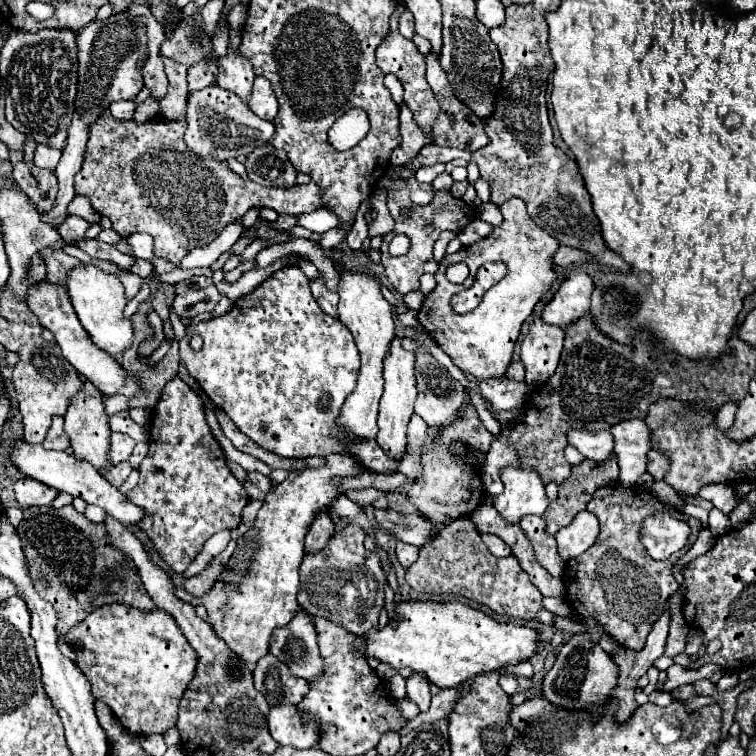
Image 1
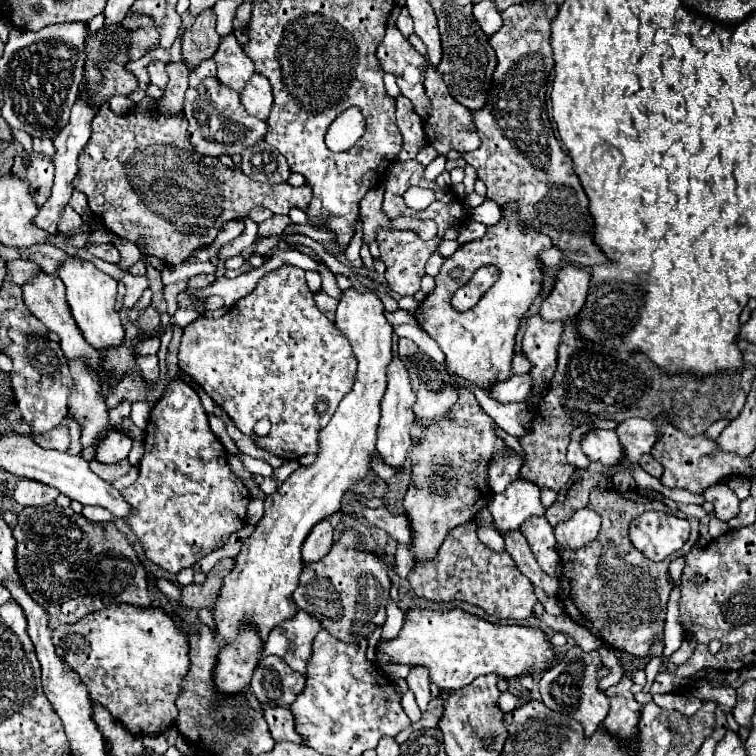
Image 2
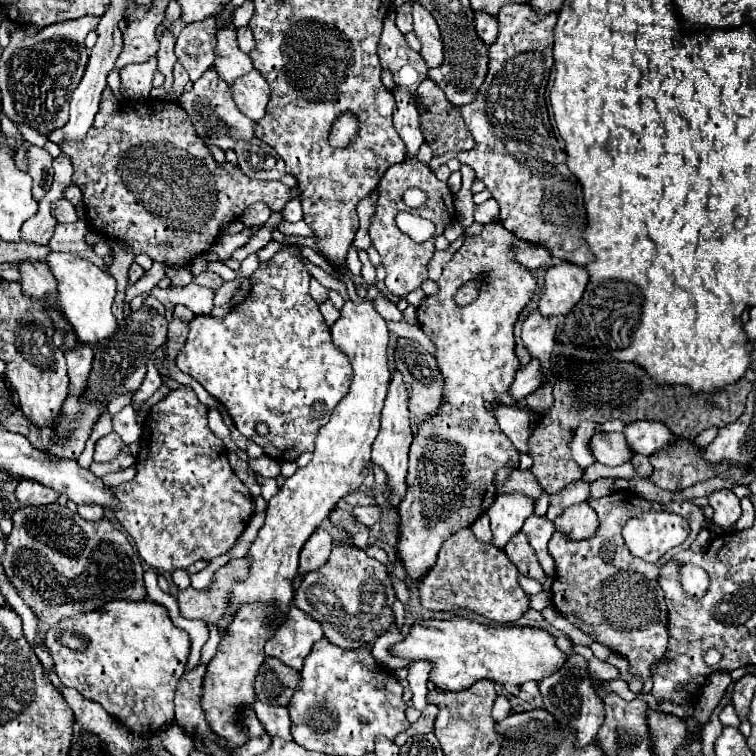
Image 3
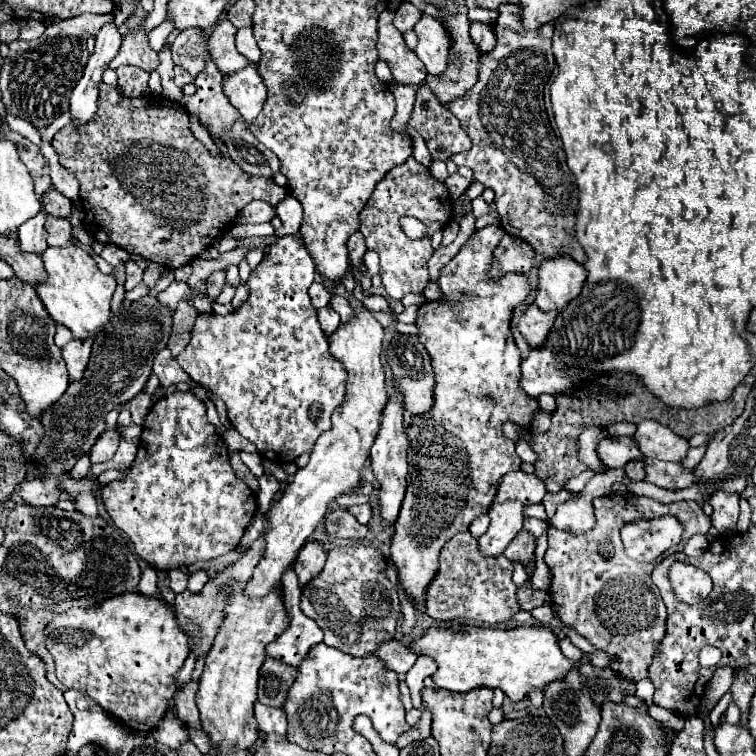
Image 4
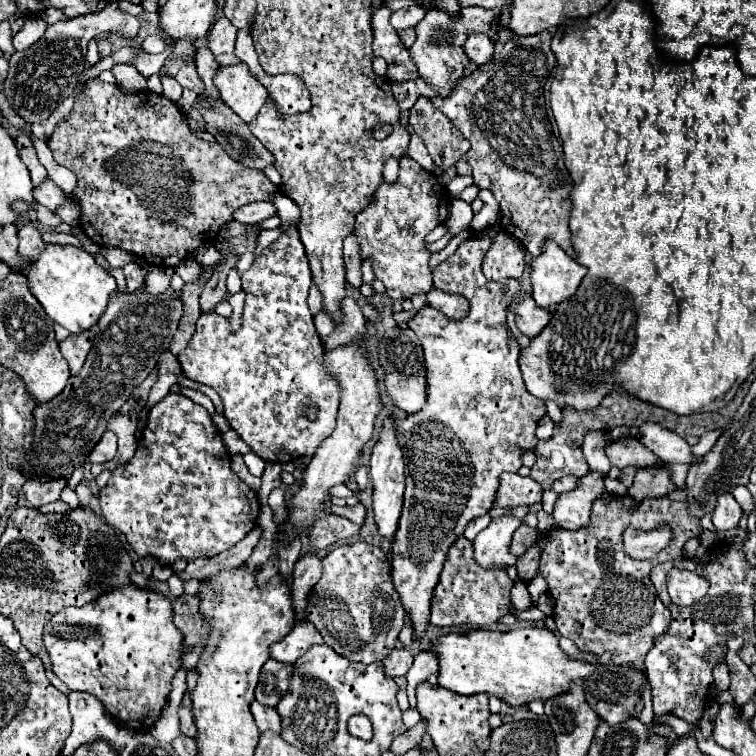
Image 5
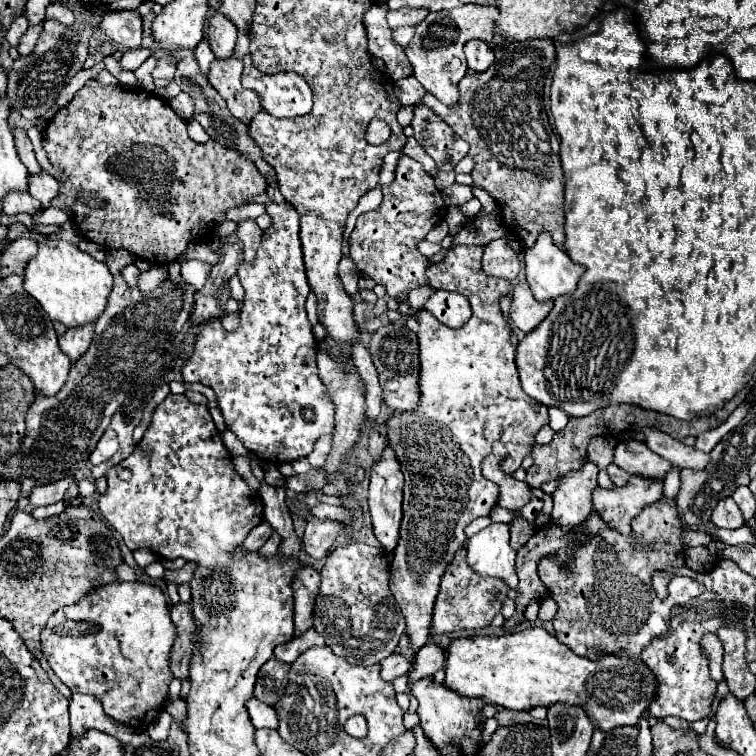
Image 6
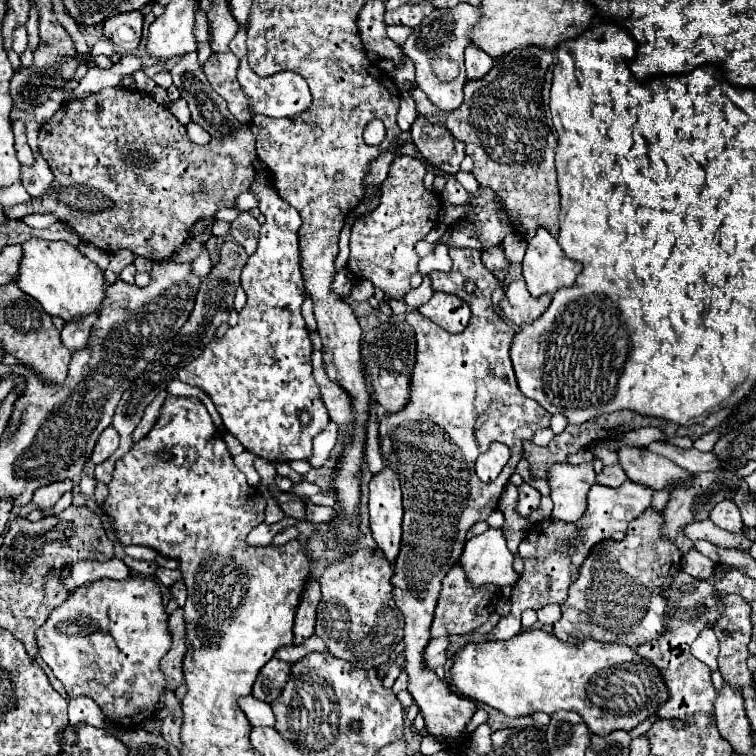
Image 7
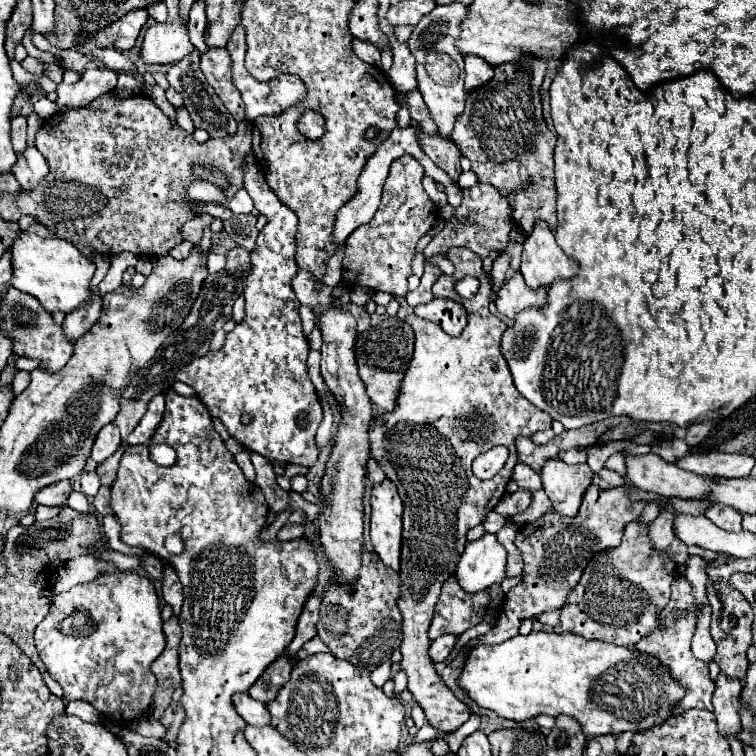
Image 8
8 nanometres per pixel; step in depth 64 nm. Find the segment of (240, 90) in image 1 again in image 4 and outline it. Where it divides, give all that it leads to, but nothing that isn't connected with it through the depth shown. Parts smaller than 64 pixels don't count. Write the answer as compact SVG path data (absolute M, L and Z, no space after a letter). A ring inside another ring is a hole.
M222 20L220 24L214 26L214 30L212 30L210 38L208 38L212 60L214 60L214 64L218 66L218 70L224 76L230 76L230 74L250 66L248 58L244 58L236 50L234 36L236 36L236 28L228 20Z

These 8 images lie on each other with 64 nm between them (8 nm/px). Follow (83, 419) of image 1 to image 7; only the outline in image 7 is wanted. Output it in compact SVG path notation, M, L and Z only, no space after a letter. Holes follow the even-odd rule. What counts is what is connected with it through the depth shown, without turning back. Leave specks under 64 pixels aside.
M88 316L88 320L72 320L72 324L66 324L62 330L62 344L70 352L84 350L94 322L96 322L96 316Z

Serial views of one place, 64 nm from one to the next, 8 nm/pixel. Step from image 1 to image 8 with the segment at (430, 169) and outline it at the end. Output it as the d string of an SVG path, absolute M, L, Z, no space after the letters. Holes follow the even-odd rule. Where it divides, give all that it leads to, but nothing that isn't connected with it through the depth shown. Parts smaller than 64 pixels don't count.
M522 54L514 62L494 66L494 76L480 88L474 88L466 96L466 106L460 116L456 116L452 140L460 146L460 152L472 162L480 182L492 184L502 192L512 206L512 220L516 228L526 234L532 232L538 220L544 220L550 230L556 230L556 184L554 184L554 146L556 134L552 134L542 116L540 86L548 68L548 60L534 54ZM418 88L412 90L412 92L408 92L406 102L410 106L410 116L412 116L414 122L422 122L424 118L432 118L430 112L428 112L428 106L424 104L424 98L420 96L420 90Z

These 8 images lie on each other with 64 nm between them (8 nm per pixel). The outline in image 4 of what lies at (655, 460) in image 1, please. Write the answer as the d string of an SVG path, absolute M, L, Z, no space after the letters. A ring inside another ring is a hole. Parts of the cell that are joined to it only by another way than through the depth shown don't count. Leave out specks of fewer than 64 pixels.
M632 460L624 466L624 470L626 470L626 476L630 480L642 480L644 472L646 472L646 466L644 466L644 460Z

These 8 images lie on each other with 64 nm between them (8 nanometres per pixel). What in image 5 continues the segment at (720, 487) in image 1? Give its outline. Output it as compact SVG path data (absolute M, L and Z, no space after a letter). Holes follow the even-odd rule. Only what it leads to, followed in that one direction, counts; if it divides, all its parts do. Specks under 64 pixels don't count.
M728 492L720 494L716 500L716 508L712 512L712 522L718 530L732 530L738 526L738 520L742 516L742 508L736 502L736 498Z

